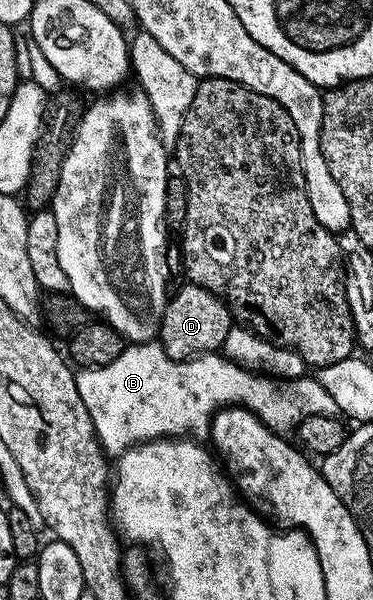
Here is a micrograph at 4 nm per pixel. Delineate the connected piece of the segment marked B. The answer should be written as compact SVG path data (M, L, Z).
M157 340L126 345L121 354L111 360L111 364L78 369L75 377L79 396L83 396L83 404L87 406L87 412L93 421L97 440L101 443L101 449L109 456L120 456L129 447L139 442L152 442L154 438L188 436L193 440L208 439L209 423L213 415L227 406L244 406L246 410L256 414L268 430L289 432L301 421L306 409L305 402L310 402L313 405L310 407L313 408L320 407L317 406L320 402L329 402L327 392L319 385L316 377L295 378L283 385L285 387L276 386L271 382L272 379L238 366L225 357L224 353L210 352L199 354L195 358L172 358L167 356Z

